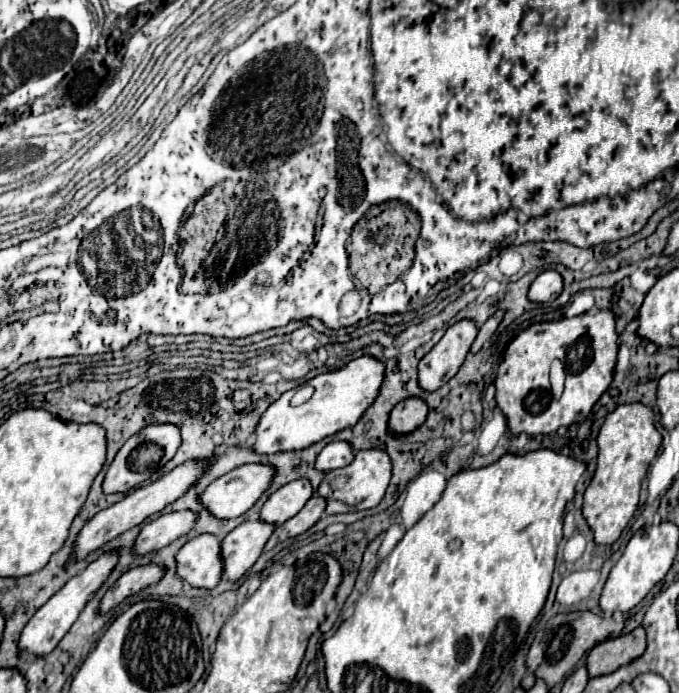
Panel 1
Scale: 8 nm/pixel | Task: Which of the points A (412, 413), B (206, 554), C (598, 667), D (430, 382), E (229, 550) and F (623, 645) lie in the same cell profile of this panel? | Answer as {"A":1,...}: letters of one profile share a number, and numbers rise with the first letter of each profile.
{"A":1,"B":2,"C":3,"D":4,"E":5,"F":3}

